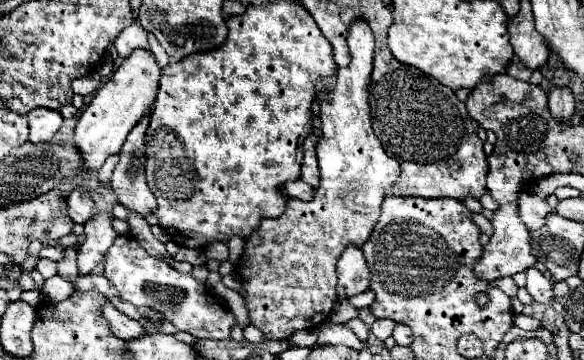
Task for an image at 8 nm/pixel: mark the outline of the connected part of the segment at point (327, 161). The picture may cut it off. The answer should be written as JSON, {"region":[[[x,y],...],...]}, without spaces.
{"region":[[[356,20],[352,26],[350,26],[350,32],[348,32],[348,46],[350,46],[350,56],[352,56],[352,62],[348,68],[338,68],[336,70],[336,84],[334,84],[334,90],[332,92],[320,92],[320,120],[322,120],[322,138],[318,140],[318,160],[320,160],[320,174],[322,174],[322,182],[320,186],[316,188],[316,196],[314,200],[310,202],[302,202],[302,200],[288,200],[286,204],[286,212],[278,218],[268,218],[260,224],[260,228],[246,240],[246,246],[244,246],[244,252],[240,256],[240,262],[238,262],[238,276],[242,280],[242,286],[246,290],[244,294],[244,302],[248,306],[248,314],[250,314],[250,322],[266,336],[266,338],[288,338],[292,336],[296,330],[314,330],[318,328],[322,322],[326,322],[332,314],[332,308],[334,304],[338,302],[338,294],[336,294],[336,262],[340,258],[340,254],[344,252],[344,248],[348,248],[350,244],[362,248],[364,242],[370,238],[372,230],[374,230],[374,224],[378,222],[378,216],[380,216],[380,206],[384,202],[384,196],[386,196],[386,188],[390,188],[398,176],[400,176],[400,164],[390,158],[380,140],[376,138],[374,130],[372,130],[372,120],[370,120],[370,106],[368,106],[368,84],[370,84],[370,74],[372,74],[372,58],[374,58],[374,36],[372,36],[372,30],[368,28],[368,24],[364,20]]]}

